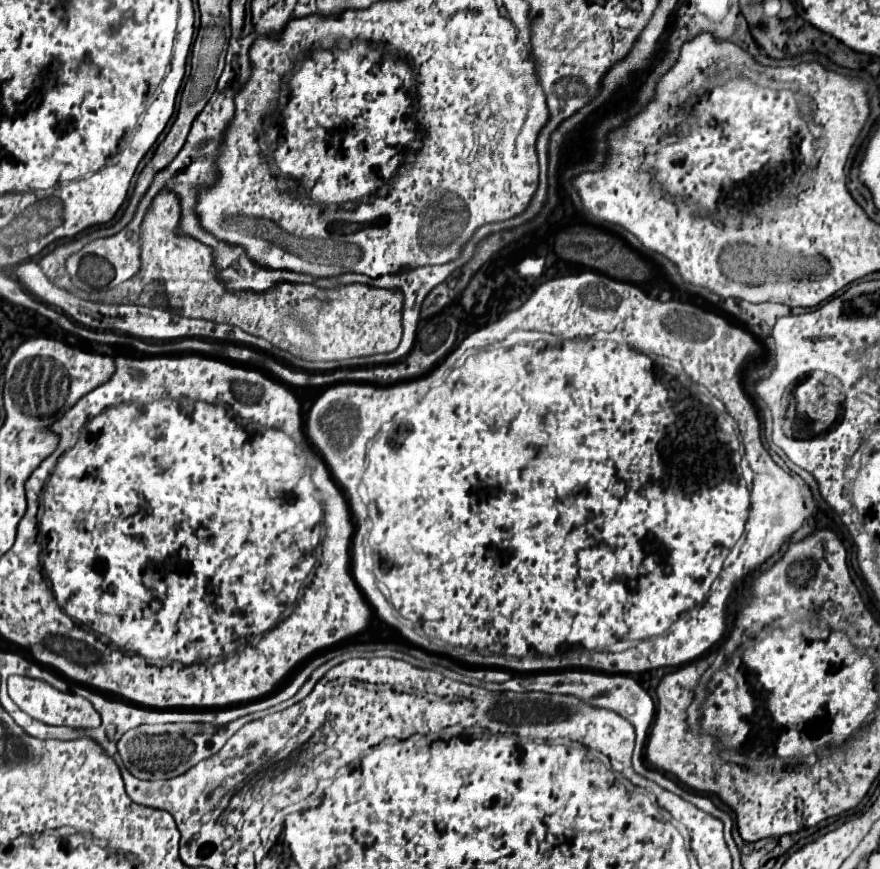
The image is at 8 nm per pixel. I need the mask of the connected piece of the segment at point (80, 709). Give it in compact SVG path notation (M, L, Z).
M10 676L8 678L8 694L10 698L18 704L20 710L30 714L32 718L44 722L44 724L54 724L54 726L72 726L72 728L98 728L100 726L100 714L94 710L94 706L76 694L60 692L48 682L34 680L28 676Z

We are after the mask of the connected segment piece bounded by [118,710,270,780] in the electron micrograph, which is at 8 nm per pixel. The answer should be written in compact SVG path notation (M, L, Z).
M270 710L258 711L244 718L238 718L226 726L208 726L208 724L154 724L154 726L138 726L124 734L122 740L118 740L118 752L122 756L124 766L142 780L164 780L174 778L196 766L200 760L210 758L216 754L226 740L242 728L246 722L264 717Z

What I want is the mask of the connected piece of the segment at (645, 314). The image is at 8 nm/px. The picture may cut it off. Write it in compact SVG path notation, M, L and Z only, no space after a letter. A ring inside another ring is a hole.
M584 270L542 282L518 310L476 329L446 360L424 376L386 386L367 382L328 386L308 412L306 432L310 442L322 454L330 474L348 496L356 524L351 557L352 574L358 588L376 614L394 626L408 642L472 666L528 673L586 668L608 674L638 674L664 666L682 666L700 658L720 642L728 630L730 596L738 592L748 574L760 568L772 554L780 552L794 532L798 532L802 524L813 516L806 509L796 478L784 472L762 446L760 420L743 389L741 374L744 362L748 364L762 354L762 346L744 328L726 322L718 314L704 312L693 303L675 298L662 301L650 293L648 295L638 285ZM610 298L620 298L620 306L600 302ZM652 354L677 360L677 369L673 367L672 373L669 372L668 384L664 380L663 369L654 364ZM671 376L680 376L682 380L688 378L700 388L706 388L714 398L720 398L720 404L728 410L724 410L712 396L710 404L704 404L678 380L676 390L676 383L670 383ZM726 482L730 482L730 488L718 488Z

